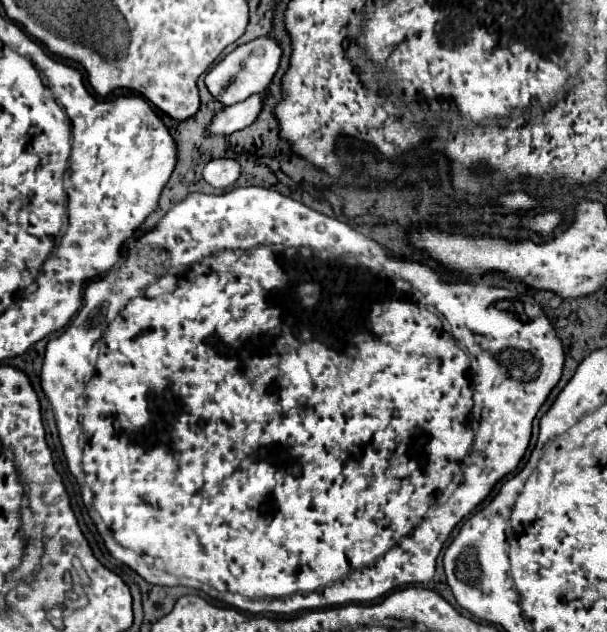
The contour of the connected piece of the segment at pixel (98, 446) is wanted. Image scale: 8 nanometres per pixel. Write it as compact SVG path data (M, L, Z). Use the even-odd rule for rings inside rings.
M249 186L249 187L243 187L243 188L235 188L235 190L229 190L229 192L223 192L223 194L199 194L199 192L195 192L195 194L189 194L189 196L187 196L187 198L185 198L185 200L183 200L183 202L179 202L179 204L175 204L175 206L173 206L173 208L171 208L171 210L169 210L169 212L167 212L167 214L165 214L165 216L163 216L163 218L161 218L161 222L159 222L159 224L157 224L157 226L155 226L155 228L153 228L153 230L151 230L151 232L147 232L147 234L143 234L143 236L141 236L141 238L139 238L139 240L141 240L141 242L143 242L143 244L153 244L153 246L165 246L165 248L167 248L167 256L169 256L169 266L167 266L167 270L165 270L165 266L161 266L161 270L157 270L157 272L153 272L153 274L149 274L149 270L151 270L151 266L153 266L153 262L155 262L155 260L159 260L159 258L155 258L155 256L165 256L165 248L137 248L137 250L135 250L135 252L133 252L133 254L135 254L135 258L129 258L129 260L127 260L127 262L125 262L125 264L121 264L121 266L115 266L115 270L111 270L111 272L107 272L107 274L105 274L105 276L101 276L101 278L99 278L99 280L91 280L91 282L89 282L89 284L87 284L87 288L85 288L85 298L83 298L83 306L81 306L81 310L79 310L79 312L77 312L77 316L75 316L75 320L73 320L73 322L71 322L71 326L69 326L69 328L67 328L67 330L65 330L65 332L61 332L61 334L59 334L59 336L55 336L55 338L51 338L51 340L49 340L49 344L47 344L47 348L49 348L49 350L47 350L47 352L45 352L45 360L43 360L43 370L41 370L41 386L43 386L43 390L45 390L45 394L47 394L47 398L49 398L49 402L51 402L51 406L53 406L53 412L55 412L55 420L57 420L57 430L59 430L59 438L61 438L61 444L63 444L63 452L65 452L65 440L63 440L63 428L77 428L77 434L79 434L79 442L77 442L77 444L79 444L79 448L81 448L81 452L82 452L82 464L81 464L81 468L79 468L79 470L71 470L71 468L69 468L69 470L70 470L70 472L71 472L71 474L73 474L73 476L75 476L75 478L76 478L76 479L77 479L77 483L78 483L78 485L79 485L79 488L80 488L80 493L81 493L81 488L89 488L89 490L91 490L91 496L93 496L93 498L91 498L91 502L93 502L93 508L95 508L95 510L97 510L97 512L99 512L99 516L101 516L101 522L99 522L99 526L97 526L97 528L99 528L99 532L101 532L101 534L103 534L103 538L105 538L105 546L107 546L107 550L109 550L109 552L111 552L111 554L113 554L113 556L115 556L115 558L117 558L117 560L121 560L121 562L123 562L123 564L127 564L127 566L131 566L131 568L133 568L133 570L135 570L135 572L137 572L137 574L139 574L139 576L143 576L143 578L145 578L145 580L147 580L147 582L149 582L149 584L159 584L159 586L177 586L177 584L181 584L181 586L191 586L191 588L195 588L195 589L197 589L197 590L200 590L200 591L202 591L202 592L204 592L204 593L205 593L205 594L206 594L206 595L207 595L207 596L209 596L209 597L211 597L211 598L212 598L212 599L214 599L214 600L215 600L215 599L217 599L217 598L218 598L218 600L219 600L219 601L222 601L222 602L224 602L224 601L225 601L225 602L227 602L227 599L228 599L228 597L229 597L229 596L230 596L230 595L229 595L229 594L230 594L230 592L231 592L231 594L241 594L241 596L247 596L247 598L249 598L249 600L243 600L243 604L239 604L239 602L237 602L237 608L241 608L241 610L251 610L251 612L255 612L255 614L261 614L261 612L275 612L275 614L291 614L291 612L299 612L299 610L317 610L317 608L329 608L329 606L339 606L339 604L349 604L349 602L371 602L371 600L375 600L375 598L381 598L381 596L385 596L385 594L389 594L389 592L391 592L391 590L397 590L397 588L403 588L403 586L411 586L411 584L421 584L421 582L429 582L429 580L431 580L431 578L433 578L433 574L435 574L435 564L437 564L437 556L439 556L439 552L441 552L441 548L443 548L443 544L445 544L445 542L447 542L447 538L449 538L449 534L451 534L451 530L453 530L453 528L455 528L455 526L457 526L457 524L459 524L459 522L461 522L461 520L463 520L463 518L465 518L465 516L469 516L469 514L471 514L471 512L473 512L473 508L475 508L475 506L477 506L477 504L479 504L479 502L481 502L481 500L485 500L485 496L487 496L487 494L489 494L489 490L491 490L491 486L495 486L495 484L497 484L497 482L499 482L499 480L501 480L501 478L503 478L503 476L507 476L507 474L509 474L509 472L513 472L513 470L515 470L515 468L517 468L517 466L519 466L519 462L521 462L521 458L523 458L523 454L525 454L525 450L527 450L527 446L529 446L529 440L531 440L531 432L533 432L533 420L535 420L535 416L537 416L537 412L539 412L539 408L541 408L541 406L543 406L543 402L545 402L545 400L547 400L547 396L549 396L549 392L551 392L551 390L553 390L553 386L555 386L555 384L557 384L557 382L559 382L559 378L561 378L561 370L563 370L563 348L561 348L561 342L559 342L559 340L557 340L557 336L555 336L555 332L553 332L553 326L551 326L551 324L549 324L549 320L545 320L545 314L543 314L543 312L541 312L541 308L539 308L539 306L537 306L537 304L525 304L525 318L517 318L517 316L513 316L513 314L511 314L511 312L503 312L503 310L497 310L497 308L495 308L495 302L499 302L499 300L505 300L505 298L509 298L509 300L513 300L513 298L517 298L517 292L511 292L511 290L503 290L503 288L489 288L489 286L483 286L483 284L469 284L469 282L457 282L457 284L453 284L453 282L447 282L447 278L443 278L443 276L441 276L441 272L437 272L437 270L433 270L433 268L429 268L429 266L423 266L423 264L419 264L419 262L403 262L403 260L395 260L395 258L391 258L391 256L389 256L389 254L387 254L387 250L385 250L385 248L381 248L381 246L379 246L379 244L377 244L377 242L373 242L373 240L369 240L369 238L365 238L365 236L363 236L363 234L359 234L359 232L355 232L355 230L353 230L353 228L351 228L351 226L349 226L349 224L345 224L345 222L339 222L339 220L335 220L335 218L329 218L329 216L325 216L325 214L321 214L321 212L315 212L315 210L311 210L311 208L307 208L307 206L305 206L305 204L301 204L301 202L297 202L297 200L291 200L291 198L287 198L287 196L283 196L283 194L279 194L279 192L275 192L275 190L267 190L267 188L257 188L257 186ZM301 248L311 248L311 250L315 250L315 252L323 252L323 250L325 250L325 260L309 260L309 256L315 256L315 254L303 254L303 256L305 256L305 264L301 264L301 268L297 268L297 262L295 262L295 268L293 268L293 266L291 266L291 264L287 264L287 268L283 268L283 264L285 264L285 260L281 260L281 258L283 258L283 256L281 256L281 254L287 254L287 252L283 252L283 250L289 250L289 252L291 252L291 254L295 254L295 252L297 252L297 250L301 250ZM223 250L229 250L229 254L227 254L227 260L223 260ZM177 266L183 266L183 268L191 268L191 270L189 270L189 272L185 272L185 274L173 274L173 282L165 282L165 274L167 274L167 272L175 272L175 268L177 268ZM307 288L309 288L309 310L303 310L303 308L305 308L305 306L303 306L303 300L305 300L305 298L303 298L303 294L305 294L305 292L307 292ZM83 464L85 464L85 480L81 480L81 478L77 478L77 474L81 474L81 470L83 470ZM267 598L283 598L283 604L271 604L271 606L269 606L269 604L267 604L267 602L263 602L263 600L267 600Z

